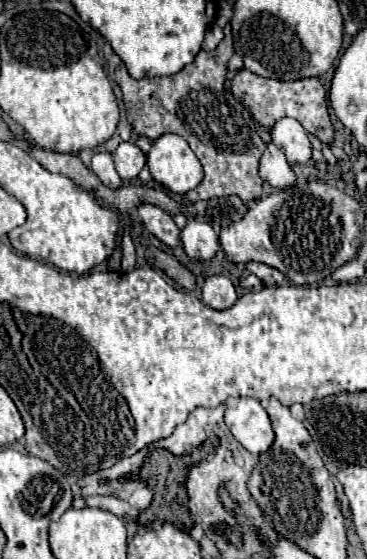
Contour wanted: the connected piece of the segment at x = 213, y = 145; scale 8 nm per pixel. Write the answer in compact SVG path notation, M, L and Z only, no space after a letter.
M226 25L222 43L214 51L200 51L196 61L186 65L176 75L144 77L136 81L128 75L122 59L116 53L108 57L108 73L122 89L124 107L134 133L148 139L158 139L164 133L178 133L188 141L200 159L204 179L196 189L182 195L182 199L188 203L226 195L238 195L244 203L262 197L264 181L258 175L258 161L266 149L266 143L260 139L256 121L250 117L248 109L224 89L226 63L232 55L232 33L230 25Z

